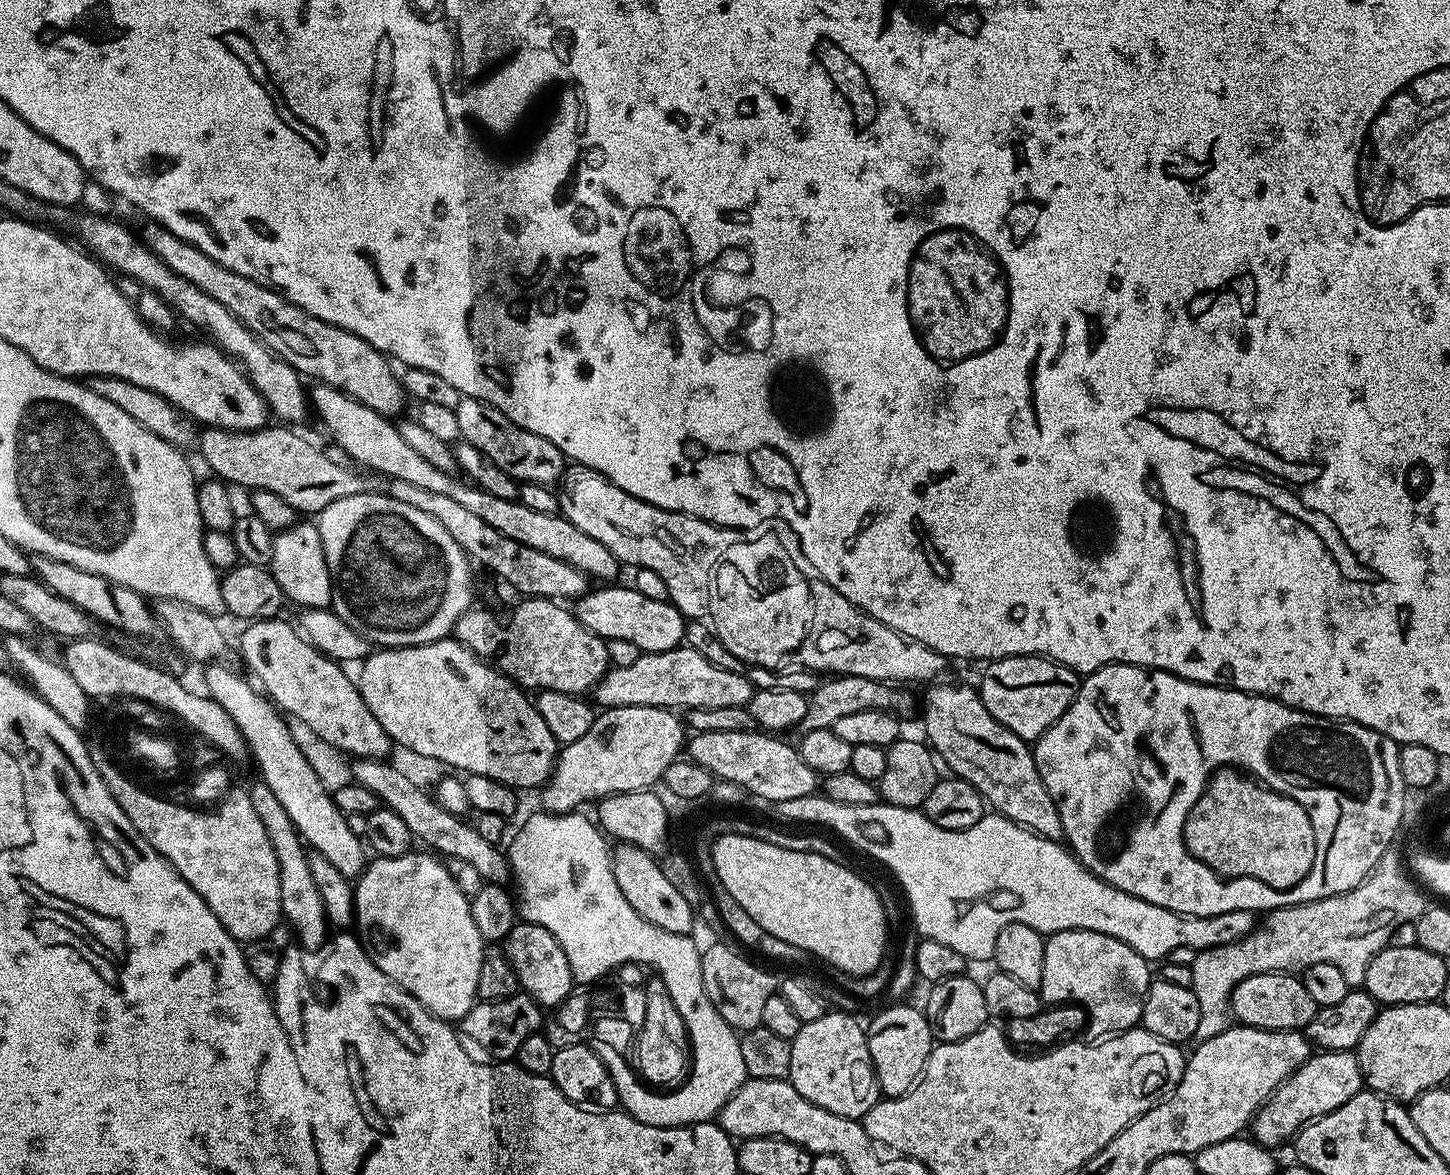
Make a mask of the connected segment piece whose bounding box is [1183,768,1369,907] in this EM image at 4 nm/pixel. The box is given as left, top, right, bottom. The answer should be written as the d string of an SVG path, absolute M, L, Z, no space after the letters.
M1227 768L1213 773L1198 802L1191 808L1183 824L1183 842L1192 856L1222 877L1252 877L1263 884L1268 880L1294 881L1296 901L1288 900L1292 907L1346 893L1359 886L1369 873L1336 872L1340 864L1336 864L1336 840L1332 840L1332 828L1328 828L1328 832L1316 832L1316 828L1320 828L1320 824L1312 820L1312 808L1308 808L1300 796L1292 796L1292 792L1282 795L1237 769Z

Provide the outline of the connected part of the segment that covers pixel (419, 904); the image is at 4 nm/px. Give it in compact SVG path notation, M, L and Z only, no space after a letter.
M413 850L398 858L381 856L365 867L354 884L356 918L362 924L364 920L364 932L368 935L366 948L380 972L415 997L432 1015L458 1022L478 1002L478 974L482 974L486 941L474 924L472 901L461 890L459 879L452 877L449 865L431 851L420 851L424 852Z

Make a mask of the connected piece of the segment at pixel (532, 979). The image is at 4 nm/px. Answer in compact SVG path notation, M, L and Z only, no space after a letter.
M518 922L503 940L502 947L510 966L514 966L514 972L518 974L521 989L541 1008L555 1010L572 993L574 981L566 950L562 950L558 938L554 938L550 930L537 924Z

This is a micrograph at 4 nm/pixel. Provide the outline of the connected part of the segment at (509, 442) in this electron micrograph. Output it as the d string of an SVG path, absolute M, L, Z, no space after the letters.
M469 396L463 397L455 410L463 443L478 446L478 450L482 450L482 454L490 458L494 466L506 470L511 480L552 486L563 477L566 471L566 458L558 450L558 446L554 446L554 442L538 434L530 434L530 430L510 422L510 418L502 414L502 410Z

